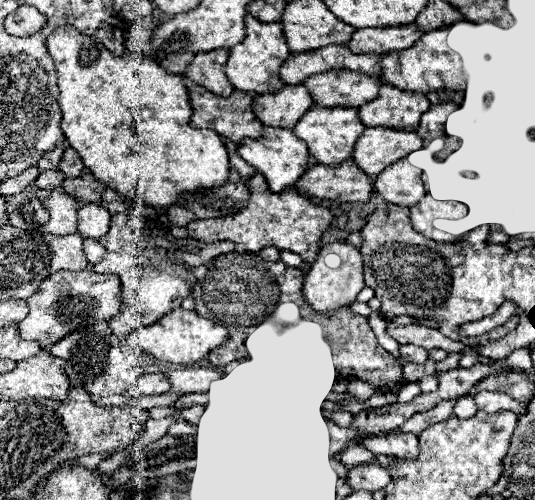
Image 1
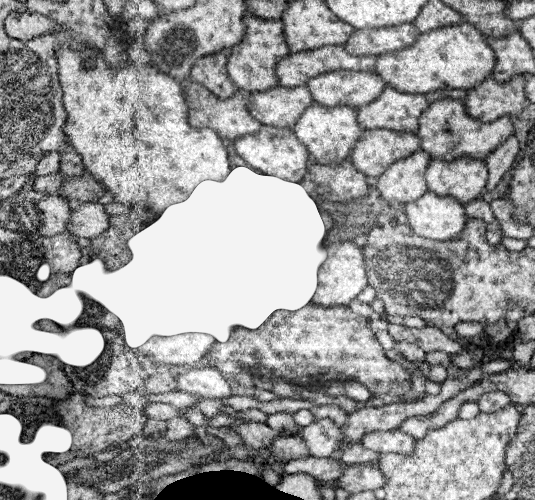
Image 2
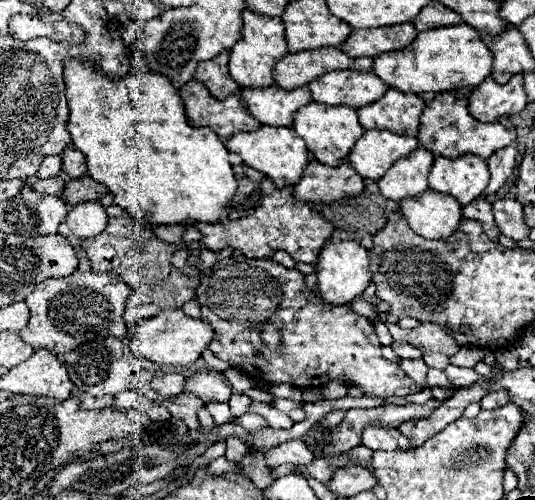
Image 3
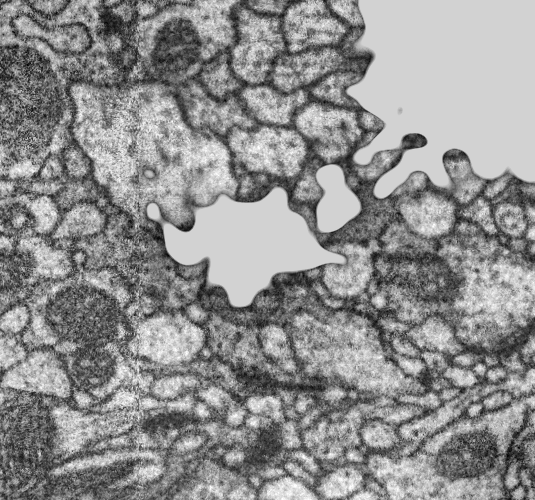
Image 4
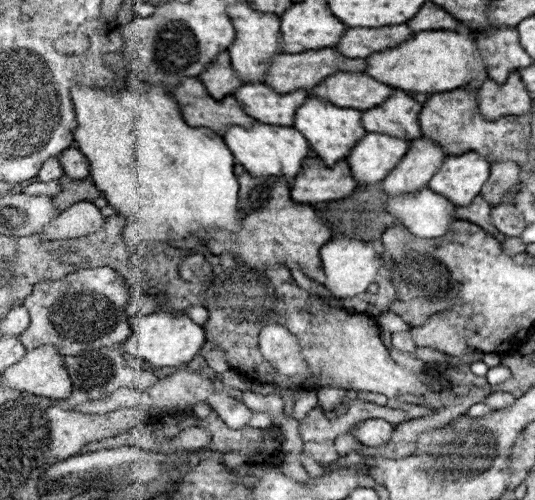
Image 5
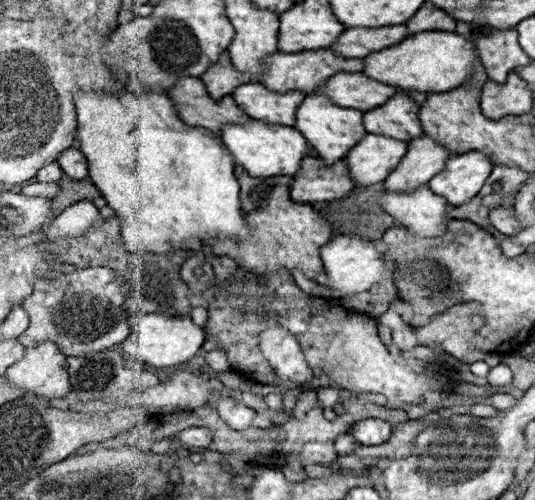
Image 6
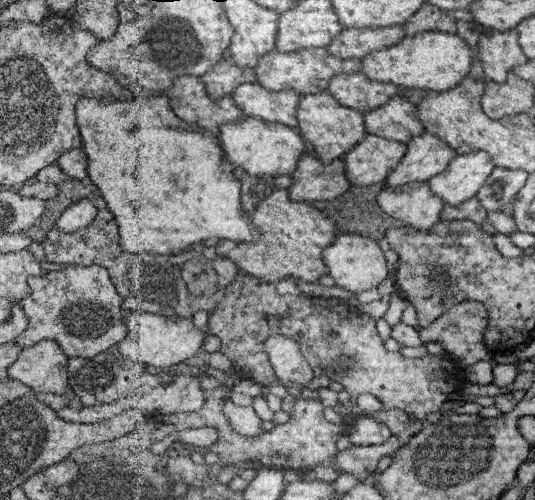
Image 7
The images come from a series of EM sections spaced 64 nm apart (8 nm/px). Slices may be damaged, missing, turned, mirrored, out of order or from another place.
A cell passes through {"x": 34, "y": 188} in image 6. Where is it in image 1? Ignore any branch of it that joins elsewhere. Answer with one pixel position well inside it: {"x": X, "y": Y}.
{"x": 50, "y": 181}

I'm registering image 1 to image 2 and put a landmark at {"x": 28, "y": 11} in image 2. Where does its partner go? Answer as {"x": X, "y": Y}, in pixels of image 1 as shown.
{"x": 28, "y": 11}

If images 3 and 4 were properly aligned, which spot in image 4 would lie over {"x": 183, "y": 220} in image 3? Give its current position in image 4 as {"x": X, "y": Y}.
{"x": 183, "y": 220}

